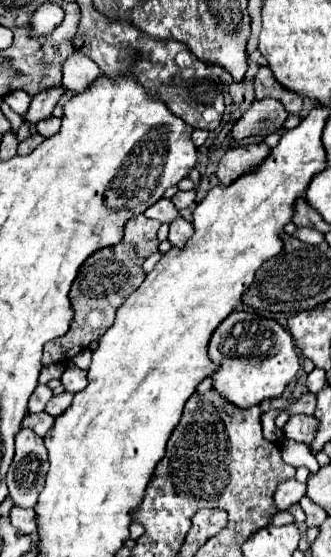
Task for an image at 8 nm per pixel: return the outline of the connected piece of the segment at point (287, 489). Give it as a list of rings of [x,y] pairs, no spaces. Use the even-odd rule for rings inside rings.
[[[288,479],[288,481],[282,481],[274,493],[274,499],[276,499],[276,505],[280,509],[288,509],[290,505],[298,503],[300,499],[304,497],[304,485],[298,483],[296,479]]]

